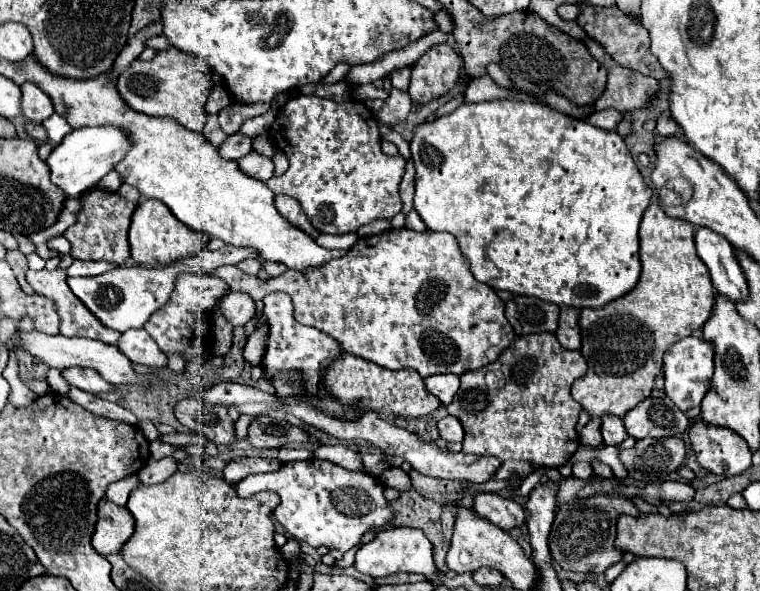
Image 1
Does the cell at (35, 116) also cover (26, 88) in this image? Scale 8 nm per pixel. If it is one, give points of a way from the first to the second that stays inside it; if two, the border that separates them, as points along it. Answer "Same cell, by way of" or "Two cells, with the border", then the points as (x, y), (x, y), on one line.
Same cell, by way of (32, 116)

